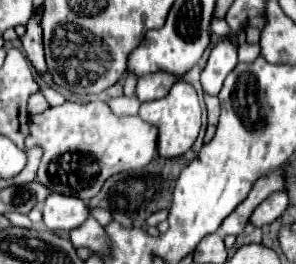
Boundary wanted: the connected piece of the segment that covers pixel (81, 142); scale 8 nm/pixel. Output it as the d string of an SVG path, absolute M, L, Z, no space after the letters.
M66 101L60 107L50 107L44 113L30 117L30 137L26 139L26 147L34 145L44 149L36 179L50 187L50 191L86 201L102 189L108 177L146 167L158 155L158 129L138 115L114 115L104 101L90 101L86 105Z

